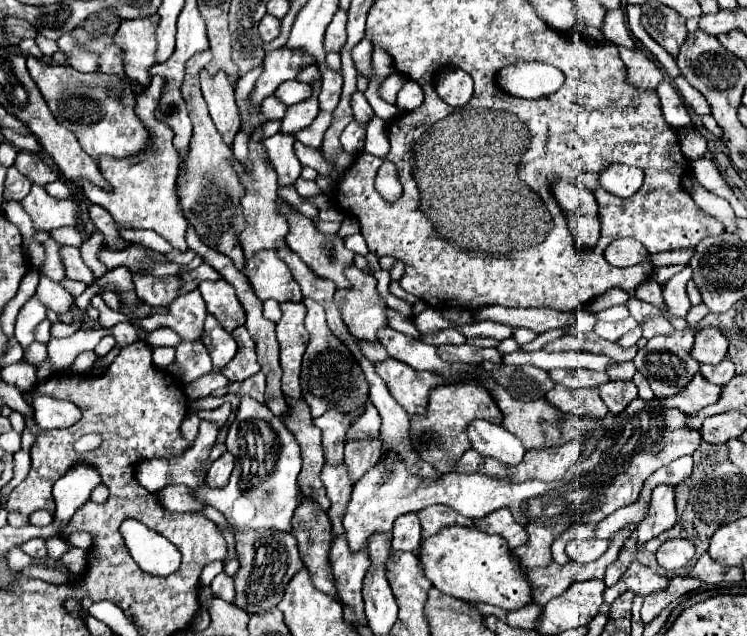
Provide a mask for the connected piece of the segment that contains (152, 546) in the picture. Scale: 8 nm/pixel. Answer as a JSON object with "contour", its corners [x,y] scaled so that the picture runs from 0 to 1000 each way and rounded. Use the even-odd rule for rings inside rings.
{"contour":[[[167,818],[162,824],[162,843],[175,868],[175,877],[191,899],[205,906],[226,906],[240,893],[240,865],[224,852],[221,843],[197,830],[186,818]]]}

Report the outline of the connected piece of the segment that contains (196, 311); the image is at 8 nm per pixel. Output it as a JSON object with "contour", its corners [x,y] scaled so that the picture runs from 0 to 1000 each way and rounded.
{"contour":[[[266,456],[240,462],[229,481],[226,494],[207,494],[199,500],[189,500],[186,513],[197,513],[197,522],[224,513],[232,522],[240,525],[242,535],[253,538],[266,538],[272,525],[272,506],[274,506],[274,475],[266,462]]]}

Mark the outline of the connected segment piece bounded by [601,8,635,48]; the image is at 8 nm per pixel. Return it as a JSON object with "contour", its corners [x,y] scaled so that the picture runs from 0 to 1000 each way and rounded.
{"contour":[[[829,13],[810,22],[810,35],[805,41],[805,50],[815,66],[826,66],[826,69],[839,72],[839,75],[847,75],[847,69],[850,69],[839,41],[837,41],[837,25]]]}

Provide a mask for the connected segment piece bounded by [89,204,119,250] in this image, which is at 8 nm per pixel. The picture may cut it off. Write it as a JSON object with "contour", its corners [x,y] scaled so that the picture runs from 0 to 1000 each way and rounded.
{"contour":[[[124,321],[124,324],[119,324],[119,340],[122,340],[122,349],[127,352],[127,358],[130,358],[133,365],[138,365],[138,371],[141,371],[141,387],[146,387],[146,390],[151,390],[151,393],[159,393],[157,384],[154,384],[154,374],[159,371],[159,365],[157,365],[157,358],[154,358],[154,349],[151,349],[149,336],[146,336],[141,327]]]}

